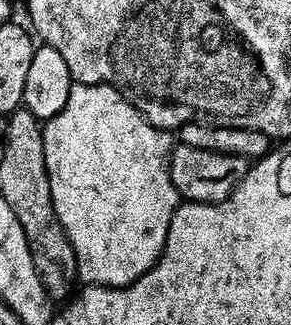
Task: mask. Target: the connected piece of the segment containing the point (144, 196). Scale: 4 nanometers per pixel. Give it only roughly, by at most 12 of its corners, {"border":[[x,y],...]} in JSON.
{"border":[[116,87],[43,120],[79,282],[129,287],[182,198],[174,139]]}

